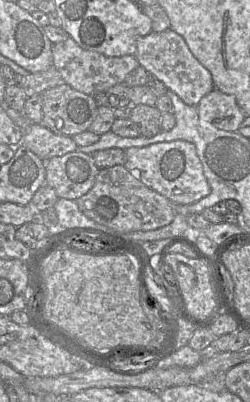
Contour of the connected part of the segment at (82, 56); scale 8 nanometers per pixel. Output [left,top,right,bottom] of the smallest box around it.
[51,37,139,96]

